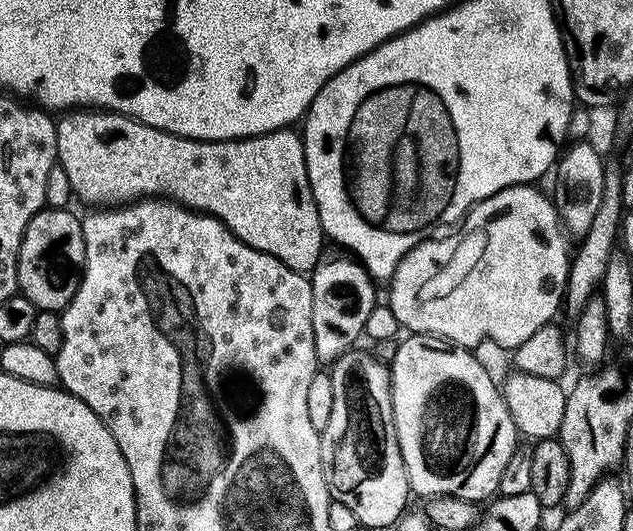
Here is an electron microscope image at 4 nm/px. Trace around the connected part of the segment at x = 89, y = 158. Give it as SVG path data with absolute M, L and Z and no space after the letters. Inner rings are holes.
M83 107L63 112L57 118L56 151L58 152L56 164L64 167L64 172L68 175L68 183L72 183L74 197L77 200L87 201L90 207L117 207L143 199L169 199L177 201L179 205L184 205L188 209L194 209L197 213L206 213L210 217L215 217L220 223L224 223L228 227L228 231L232 231L232 235L239 237L248 247L252 247L256 251L264 251L264 255L272 255L276 259L280 259L280 263L284 263L284 267L288 267L297 273L309 274L310 269L316 268L317 265L319 268L320 262L323 260L324 248L322 249L322 241L324 242L324 234L320 223L320 215L308 179L302 138L293 128L277 129L271 133L262 133L259 137L237 137L235 141L194 141L191 137L181 137L163 129L148 127L136 119L124 116L122 113L111 113Z

